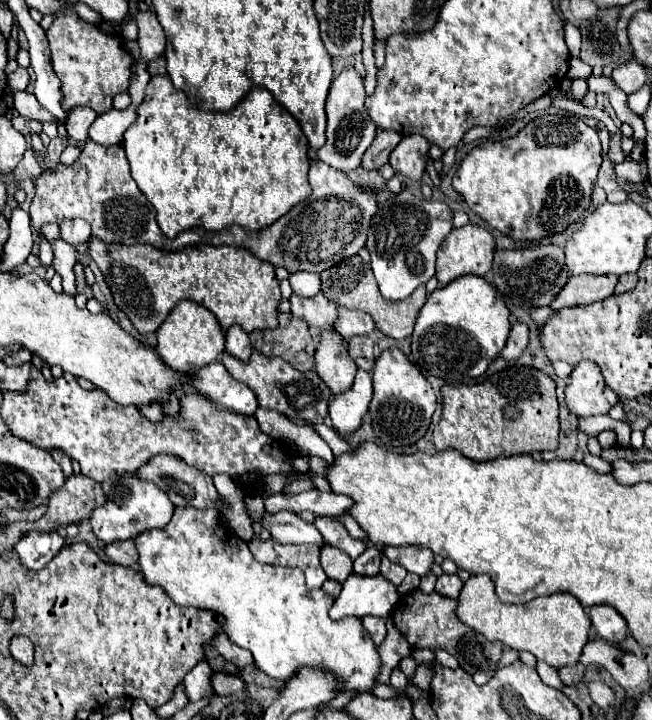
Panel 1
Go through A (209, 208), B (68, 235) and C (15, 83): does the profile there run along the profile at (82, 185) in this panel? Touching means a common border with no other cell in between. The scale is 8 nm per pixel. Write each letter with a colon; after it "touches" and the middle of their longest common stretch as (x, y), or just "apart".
A: touches (134, 180)
B: touches (80, 219)
C: apart

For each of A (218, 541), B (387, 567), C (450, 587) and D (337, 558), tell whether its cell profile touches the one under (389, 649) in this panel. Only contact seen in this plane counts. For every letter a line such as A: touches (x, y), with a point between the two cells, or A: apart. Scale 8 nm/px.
A: touches (381, 663)
B: apart
C: apart
D: apart

